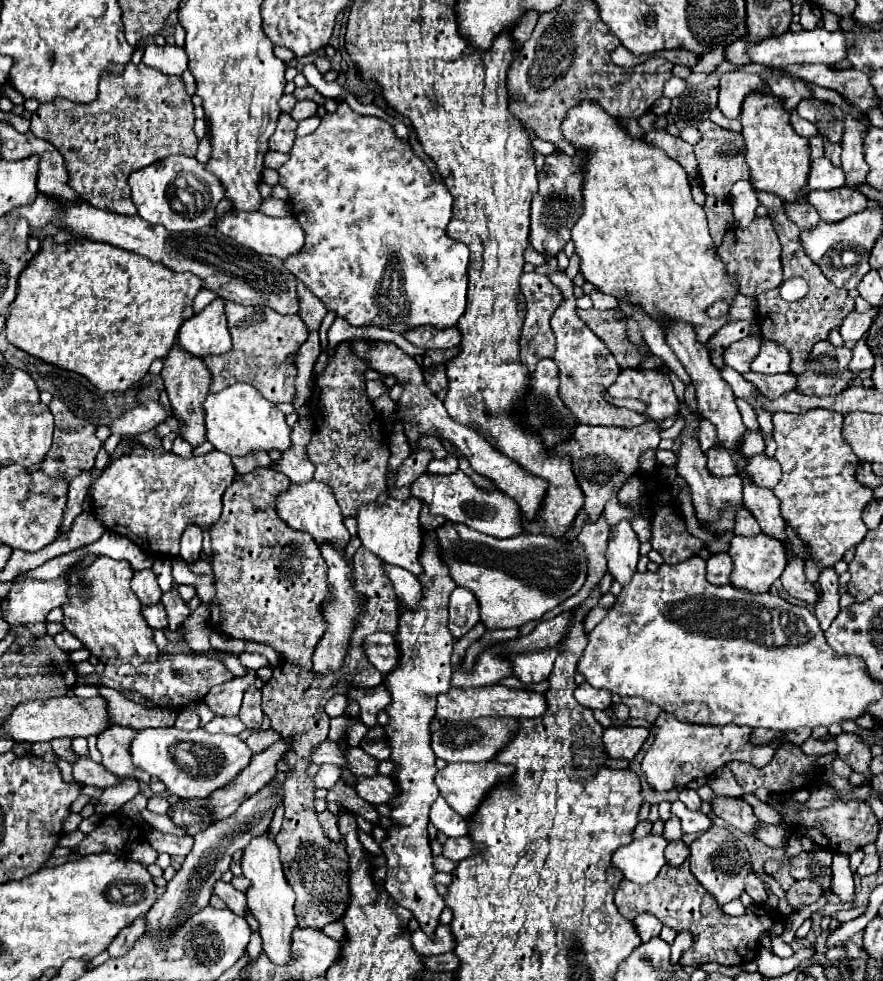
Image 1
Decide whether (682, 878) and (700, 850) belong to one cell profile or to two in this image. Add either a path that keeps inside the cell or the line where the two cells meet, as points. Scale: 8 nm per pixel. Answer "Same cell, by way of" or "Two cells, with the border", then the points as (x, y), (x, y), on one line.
Two cells, with the border (688, 860), (693, 876), (695, 876), (707, 892), (713, 894), (717, 904), (721, 907)

